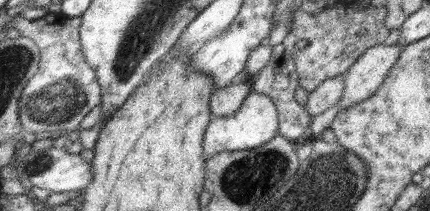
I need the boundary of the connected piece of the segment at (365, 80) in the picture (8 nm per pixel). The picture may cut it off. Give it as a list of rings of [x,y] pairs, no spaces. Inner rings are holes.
[[[381,43],[367,48],[343,74],[345,85],[339,100],[340,108],[372,96],[403,47],[397,43],[389,46]]]

